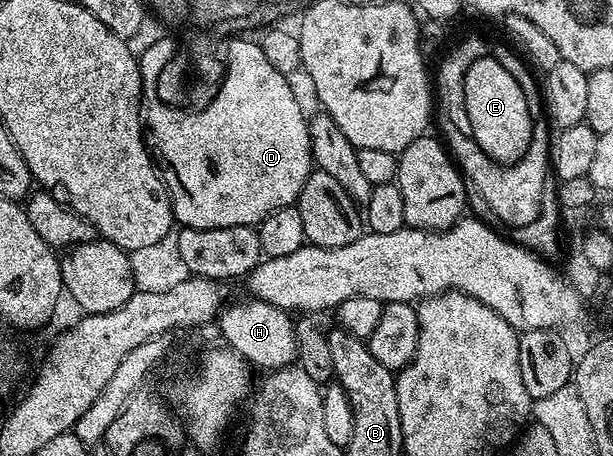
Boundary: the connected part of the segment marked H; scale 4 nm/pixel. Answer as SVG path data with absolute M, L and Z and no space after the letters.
M251 301L247 303L235 303L226 308L218 316L217 326L223 330L226 344L231 347L236 354L242 356L254 368L264 367L264 372L280 371L282 367L290 367L298 360L299 342L297 341L297 333L295 332L295 319L292 318L286 310L278 308L277 305L265 304L263 302Z

